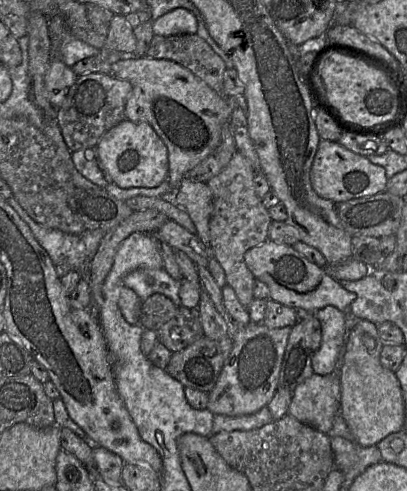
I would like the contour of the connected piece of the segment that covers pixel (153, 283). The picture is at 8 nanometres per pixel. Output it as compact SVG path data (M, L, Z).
M164 268L136 269L123 278L123 285L131 288L143 303L151 295L159 293L181 306L179 290L182 280L172 278Z

